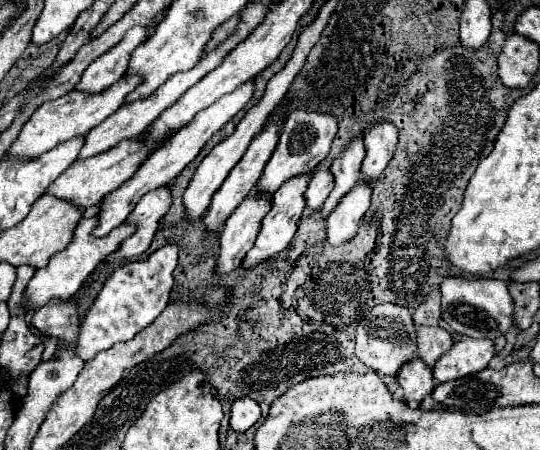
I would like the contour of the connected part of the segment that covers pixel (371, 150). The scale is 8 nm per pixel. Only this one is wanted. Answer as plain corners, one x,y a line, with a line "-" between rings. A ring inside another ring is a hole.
375,123
367,129
365,137
365,159
361,165
363,181
375,183
385,167
389,165
391,157
395,155
397,147
397,127
391,123

